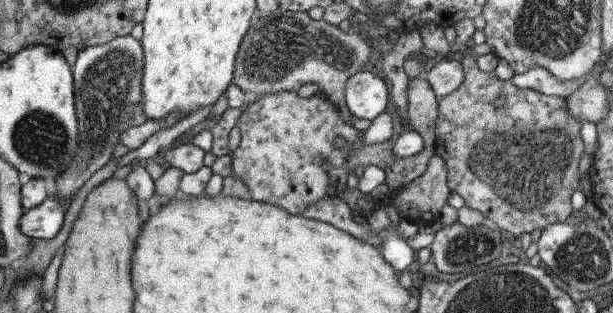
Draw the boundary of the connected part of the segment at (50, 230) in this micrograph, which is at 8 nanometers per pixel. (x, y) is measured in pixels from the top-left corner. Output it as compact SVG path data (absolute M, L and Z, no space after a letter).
M54 192L35 208L26 210L20 218L19 230L33 240L55 238L61 229L67 207L54 198Z

